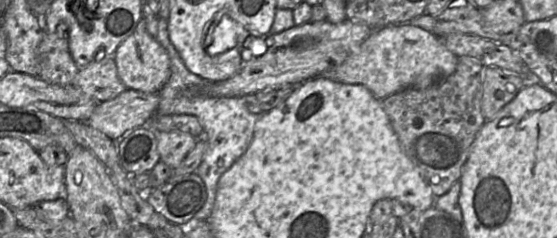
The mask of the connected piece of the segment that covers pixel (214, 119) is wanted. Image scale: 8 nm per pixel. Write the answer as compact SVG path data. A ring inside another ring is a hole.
M159 18L157 41L165 48L170 58L171 74L159 91L160 102L156 115L189 114L197 117L203 127L202 139L207 142L207 150L200 166L194 173L202 179L206 188L206 200L201 209L194 215L195 220L207 220L211 215L220 177L239 159L248 149L254 133L255 124L260 117L247 110L247 104L257 104L255 95L242 97L211 97L200 91L208 84L205 79L190 72L179 53L171 43L168 32L168 20Z

